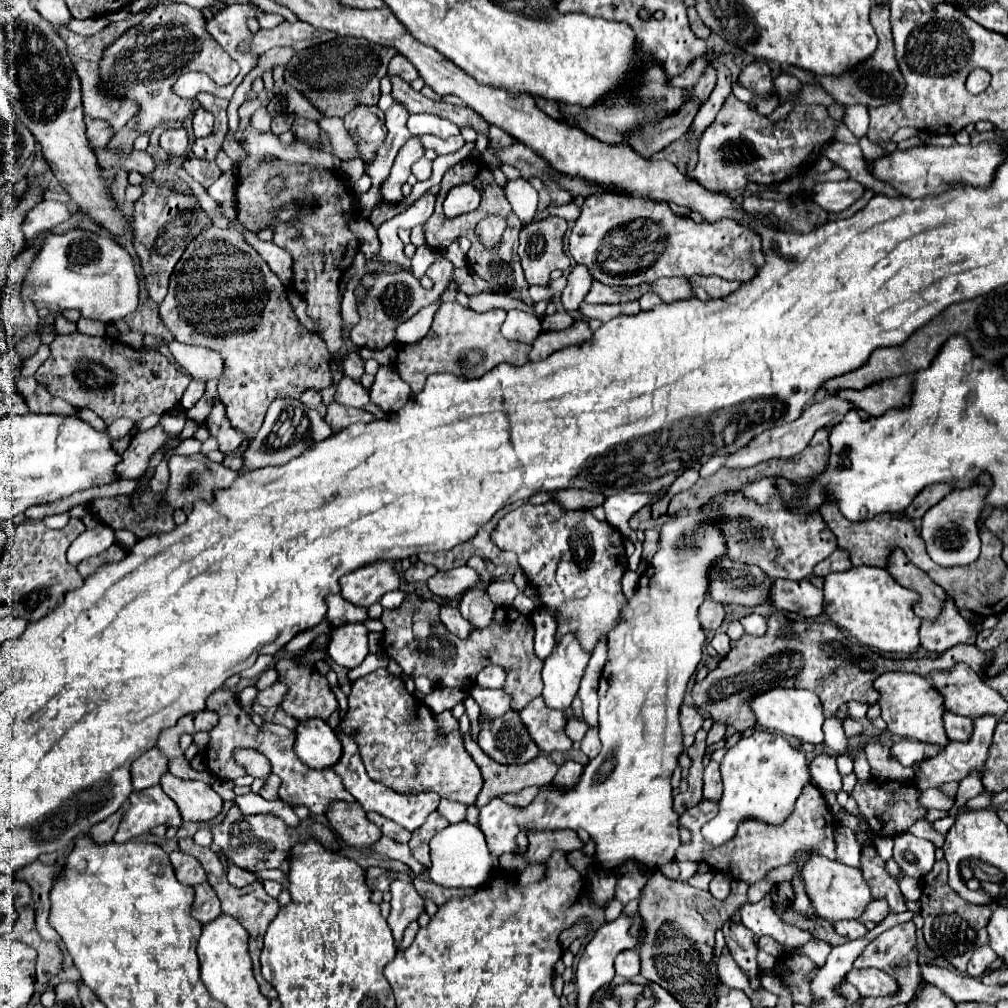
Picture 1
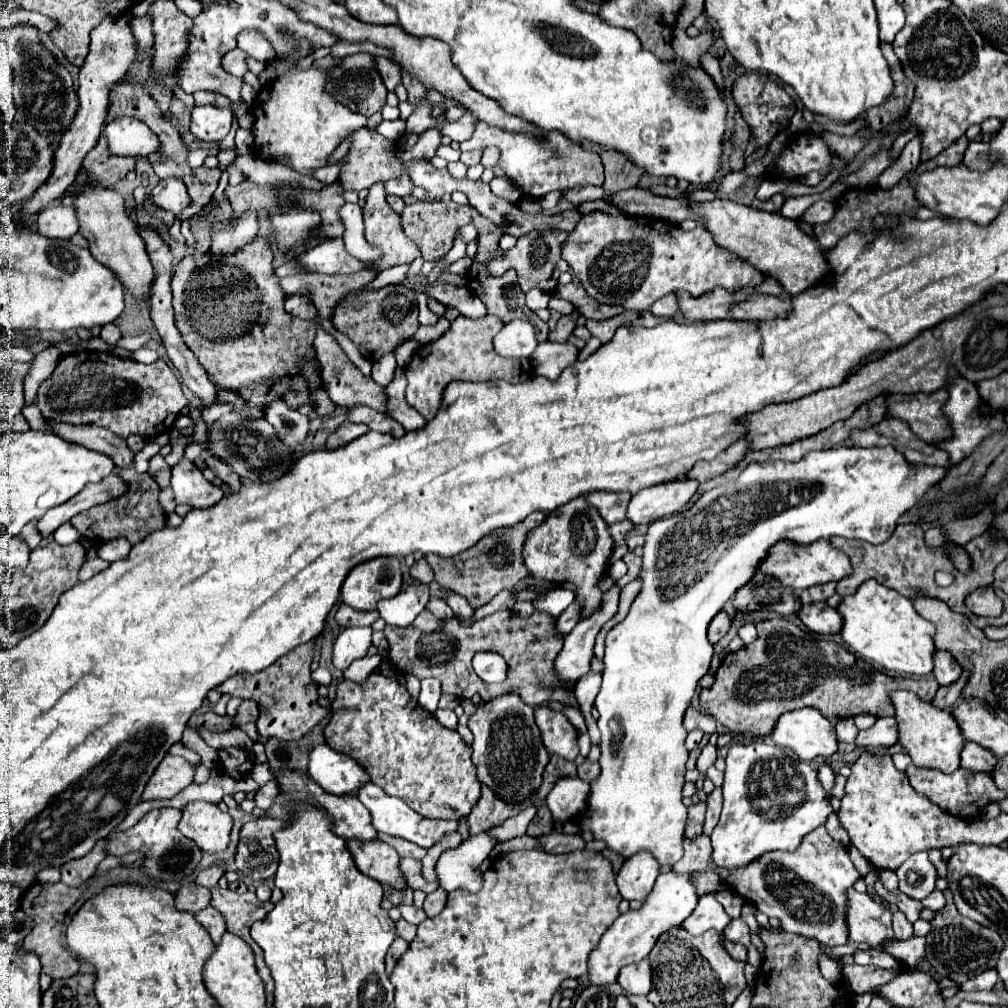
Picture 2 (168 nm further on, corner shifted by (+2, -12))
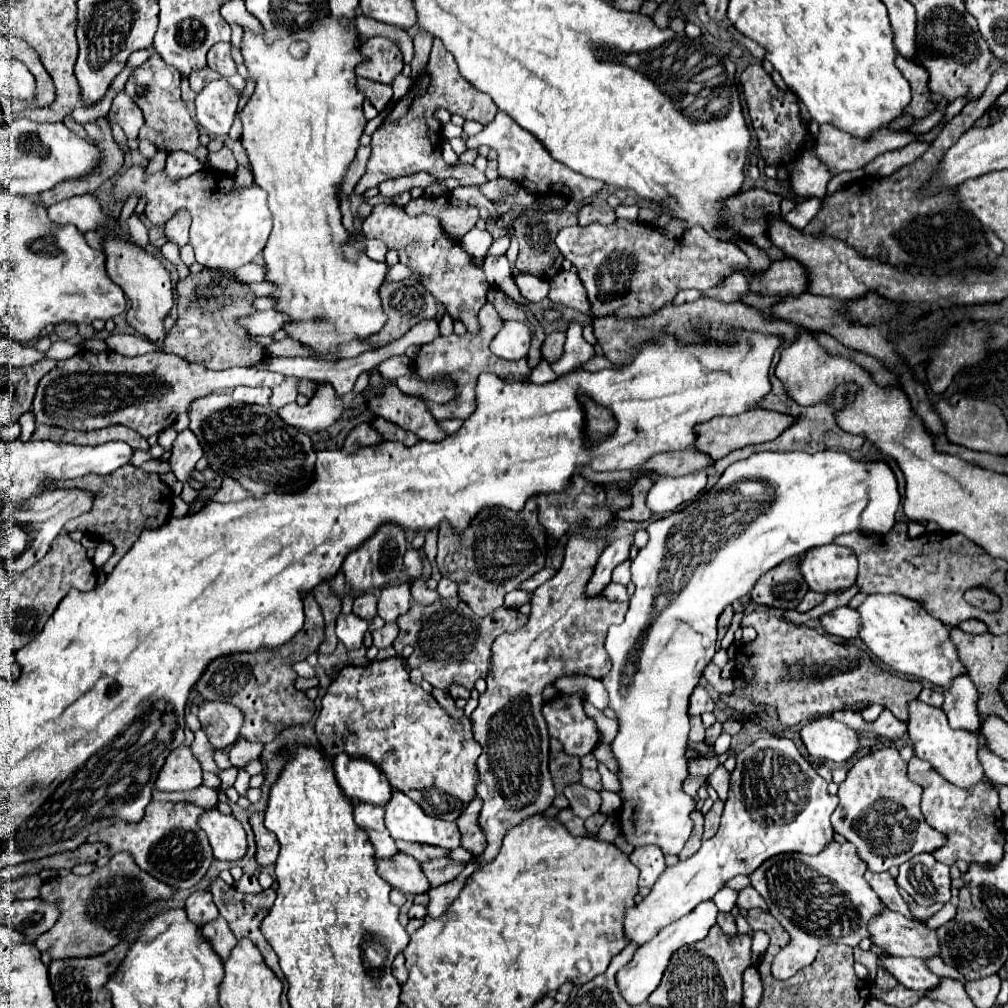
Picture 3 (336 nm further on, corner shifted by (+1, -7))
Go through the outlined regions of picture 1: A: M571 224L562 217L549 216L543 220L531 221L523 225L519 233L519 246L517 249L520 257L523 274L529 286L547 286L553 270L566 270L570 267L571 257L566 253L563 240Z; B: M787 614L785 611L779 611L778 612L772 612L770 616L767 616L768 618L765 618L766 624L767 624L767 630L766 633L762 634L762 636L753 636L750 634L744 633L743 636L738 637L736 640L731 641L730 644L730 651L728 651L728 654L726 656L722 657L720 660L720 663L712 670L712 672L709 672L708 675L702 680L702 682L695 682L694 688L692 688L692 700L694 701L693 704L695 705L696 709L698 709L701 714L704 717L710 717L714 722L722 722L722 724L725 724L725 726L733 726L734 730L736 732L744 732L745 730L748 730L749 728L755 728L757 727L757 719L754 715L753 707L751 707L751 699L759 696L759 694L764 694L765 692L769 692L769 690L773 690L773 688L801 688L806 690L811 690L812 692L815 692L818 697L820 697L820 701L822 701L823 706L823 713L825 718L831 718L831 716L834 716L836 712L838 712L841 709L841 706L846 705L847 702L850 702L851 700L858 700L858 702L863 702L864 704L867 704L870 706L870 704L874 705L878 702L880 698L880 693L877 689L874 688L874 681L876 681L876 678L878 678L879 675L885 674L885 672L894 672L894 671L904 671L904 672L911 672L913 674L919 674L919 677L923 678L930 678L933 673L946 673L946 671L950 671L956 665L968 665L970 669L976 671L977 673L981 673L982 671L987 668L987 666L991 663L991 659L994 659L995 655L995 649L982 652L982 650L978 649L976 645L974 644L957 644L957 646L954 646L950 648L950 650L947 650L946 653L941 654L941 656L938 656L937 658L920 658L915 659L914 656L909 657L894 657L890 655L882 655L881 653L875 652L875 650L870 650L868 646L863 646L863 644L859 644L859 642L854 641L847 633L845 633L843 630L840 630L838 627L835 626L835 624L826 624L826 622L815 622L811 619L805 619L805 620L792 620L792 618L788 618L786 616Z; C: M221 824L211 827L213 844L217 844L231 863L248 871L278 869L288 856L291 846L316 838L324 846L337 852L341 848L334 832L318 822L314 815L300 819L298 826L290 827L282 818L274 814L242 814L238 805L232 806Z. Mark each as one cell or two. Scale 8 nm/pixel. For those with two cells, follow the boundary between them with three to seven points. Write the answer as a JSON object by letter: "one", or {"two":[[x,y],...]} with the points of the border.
{"A":"one","B":"one","C":"one"}

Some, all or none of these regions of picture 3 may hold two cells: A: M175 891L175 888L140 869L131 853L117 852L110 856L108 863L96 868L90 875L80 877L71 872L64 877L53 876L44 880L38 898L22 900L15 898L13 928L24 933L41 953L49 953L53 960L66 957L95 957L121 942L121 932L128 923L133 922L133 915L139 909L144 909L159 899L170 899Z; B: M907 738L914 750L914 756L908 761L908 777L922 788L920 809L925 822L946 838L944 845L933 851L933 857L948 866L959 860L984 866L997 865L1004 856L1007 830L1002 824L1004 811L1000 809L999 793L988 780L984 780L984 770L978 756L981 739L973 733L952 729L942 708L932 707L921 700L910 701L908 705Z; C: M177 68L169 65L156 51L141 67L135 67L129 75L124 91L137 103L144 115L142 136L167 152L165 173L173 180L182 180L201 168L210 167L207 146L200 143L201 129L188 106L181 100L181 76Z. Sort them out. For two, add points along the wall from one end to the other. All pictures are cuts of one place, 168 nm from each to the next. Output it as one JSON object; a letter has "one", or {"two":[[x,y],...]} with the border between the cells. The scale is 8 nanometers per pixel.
{"A":{"two":[[38,898],[53,902],[58,908],[59,916],[35,942]]},"B":{"two":[[914,756],[916,755],[926,760],[946,780],[962,789],[981,782],[983,779]]},"C":{"two":[[167,152],[177,149],[188,151],[204,167]]}}

